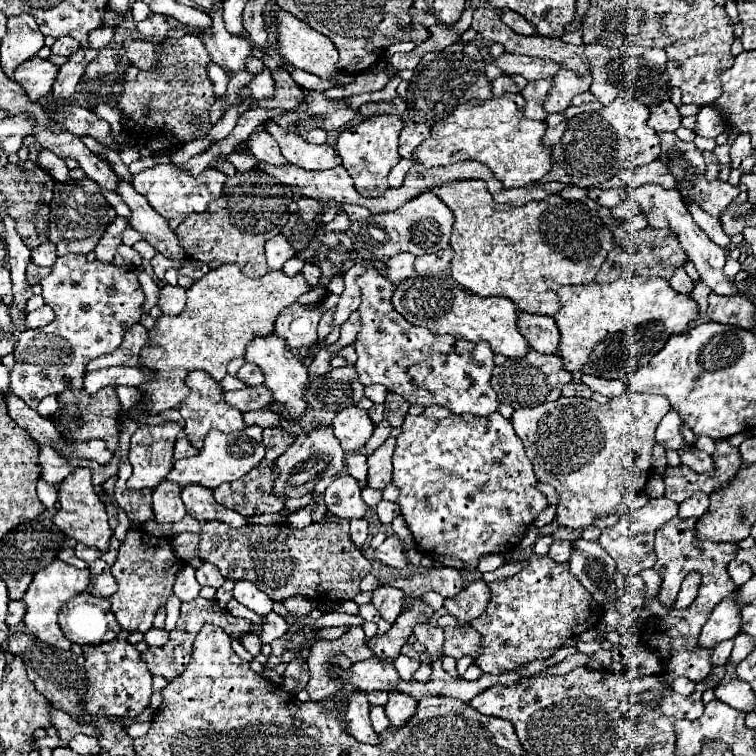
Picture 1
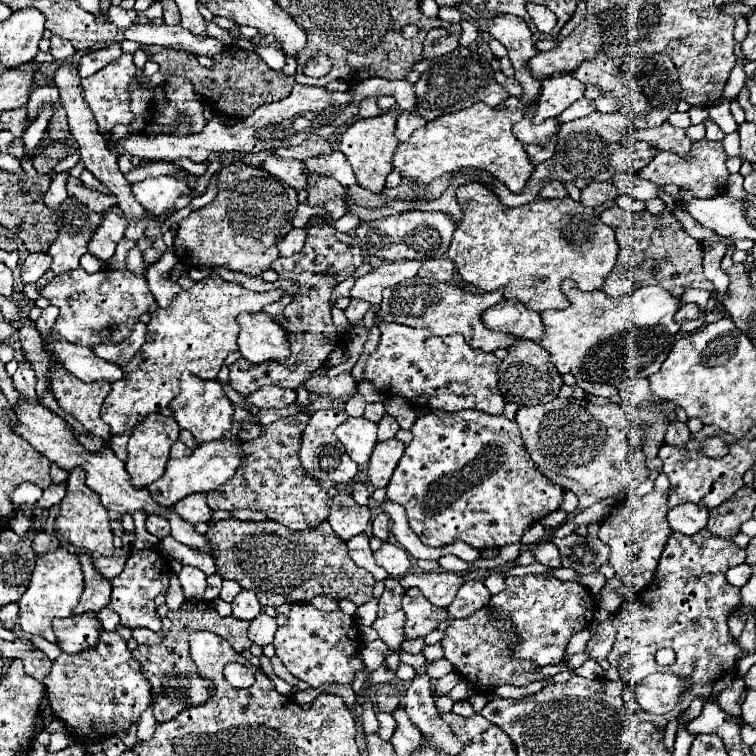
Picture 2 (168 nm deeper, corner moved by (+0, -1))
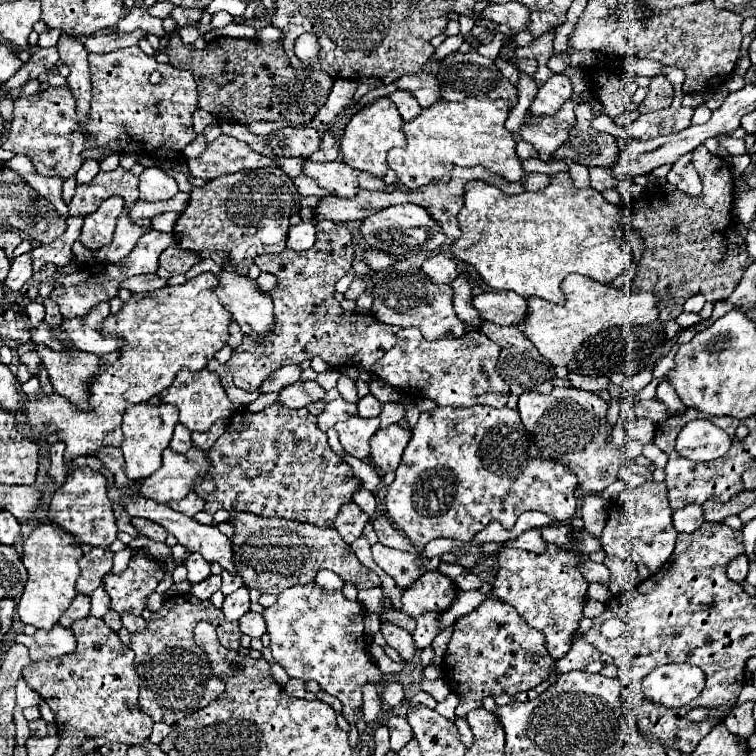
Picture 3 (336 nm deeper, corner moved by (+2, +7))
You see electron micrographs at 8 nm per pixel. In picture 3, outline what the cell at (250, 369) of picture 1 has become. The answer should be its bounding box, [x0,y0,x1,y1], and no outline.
[226,220,396,392]

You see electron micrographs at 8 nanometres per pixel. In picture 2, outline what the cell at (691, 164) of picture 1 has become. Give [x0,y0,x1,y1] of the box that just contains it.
[626,122,692,156]

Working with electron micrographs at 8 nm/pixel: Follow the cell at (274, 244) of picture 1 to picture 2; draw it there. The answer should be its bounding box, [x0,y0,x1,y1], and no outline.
[278,228,308,256]

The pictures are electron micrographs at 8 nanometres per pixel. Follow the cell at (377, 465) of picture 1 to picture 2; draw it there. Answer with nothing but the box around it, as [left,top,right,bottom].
[368,438,406,488]

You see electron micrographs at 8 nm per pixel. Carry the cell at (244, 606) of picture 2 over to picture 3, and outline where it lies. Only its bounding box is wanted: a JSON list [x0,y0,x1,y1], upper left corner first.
[222,586,250,622]

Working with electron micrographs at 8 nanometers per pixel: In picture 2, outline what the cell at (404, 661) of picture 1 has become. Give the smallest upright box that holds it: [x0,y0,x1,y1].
[400,652,426,670]

